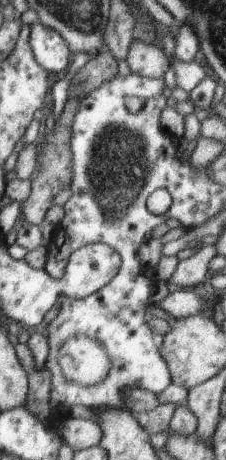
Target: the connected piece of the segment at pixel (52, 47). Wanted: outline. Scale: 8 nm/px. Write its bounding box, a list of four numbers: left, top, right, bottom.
[31,21,73,75]

